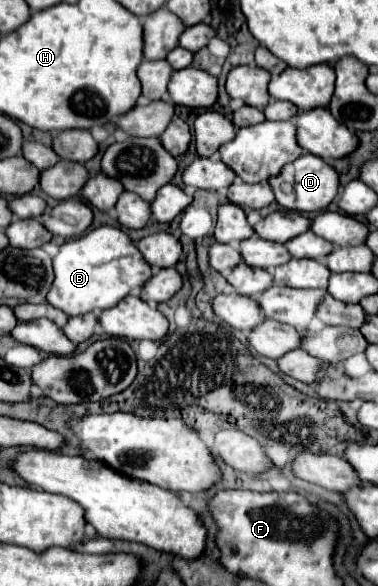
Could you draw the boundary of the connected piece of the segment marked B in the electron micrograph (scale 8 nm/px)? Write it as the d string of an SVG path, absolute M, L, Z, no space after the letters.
M107 225L97 227L93 231L87 231L81 237L67 239L59 247L59 253L53 257L53 271L55 271L55 279L53 279L53 285L47 293L47 303L65 311L67 315L81 315L81 313L89 313L89 311L99 313L103 309L109 309L109 307L117 305L133 289L141 287L151 277L151 267L141 257L139 249L133 245L133 241L121 229L107 227Z

